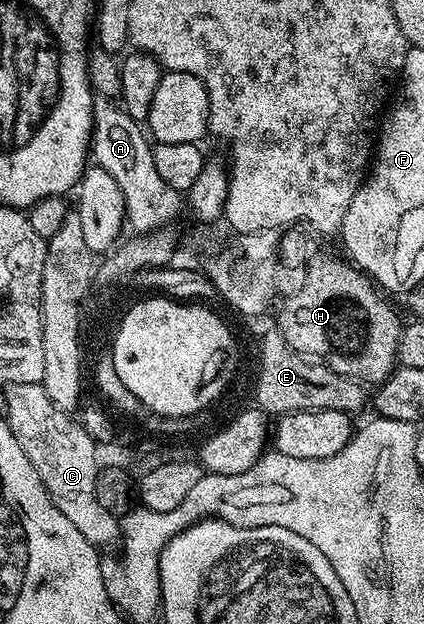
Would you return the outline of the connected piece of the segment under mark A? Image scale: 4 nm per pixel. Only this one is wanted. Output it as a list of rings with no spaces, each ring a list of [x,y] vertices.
[[[97,95],[93,99],[93,121],[91,123],[91,150],[90,155],[95,166],[104,169],[112,176],[120,191],[124,193],[126,220],[137,234],[149,234],[161,230],[166,223],[172,220],[180,209],[181,192],[172,189],[169,182],[162,178],[156,169],[153,148],[148,145],[147,136],[141,133],[139,122],[125,111],[125,108],[114,102],[109,96]]]

